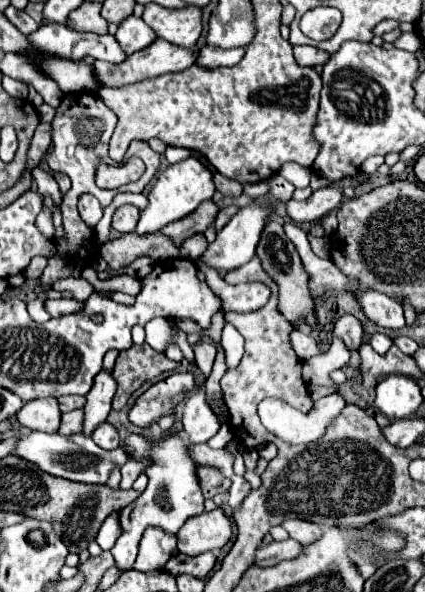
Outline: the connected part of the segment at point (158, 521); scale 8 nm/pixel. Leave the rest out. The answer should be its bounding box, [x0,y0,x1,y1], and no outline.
[111,433,203,569]

